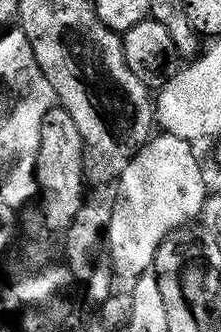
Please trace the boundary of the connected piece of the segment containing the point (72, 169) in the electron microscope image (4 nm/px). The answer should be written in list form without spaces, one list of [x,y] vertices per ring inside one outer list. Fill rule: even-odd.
[[[56,105],[44,117],[44,125],[40,133],[40,149],[38,150],[38,195],[42,199],[42,215],[46,218],[46,227],[50,231],[65,233],[76,221],[76,213],[87,202],[86,162],[84,161],[84,145],[80,141],[80,129],[76,129],[76,121],[62,108]]]

